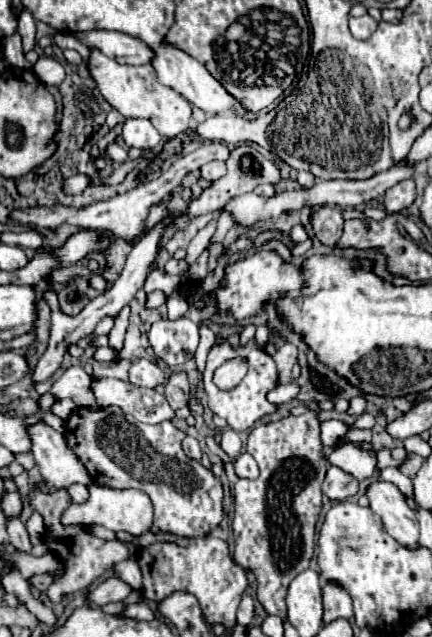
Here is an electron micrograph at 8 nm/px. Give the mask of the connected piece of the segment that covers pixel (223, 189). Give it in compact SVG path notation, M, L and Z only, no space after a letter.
M238 145L236 149L232 149L232 153L230 153L226 165L228 165L228 173L226 173L222 179L214 181L212 187L204 189L198 199L190 201L190 205L188 205L188 215L190 215L192 219L198 217L198 215L204 215L204 213L222 211L224 205L226 205L226 201L230 201L230 197L238 197L238 195L242 195L242 193L250 193L250 191L254 191L256 185L262 185L262 183L278 183L278 181L280 181L280 171L276 169L276 165L274 165L272 161L268 161L266 157L262 157L262 155L260 155L254 147L250 147L250 145Z

